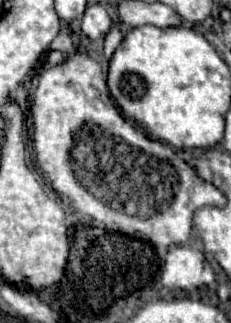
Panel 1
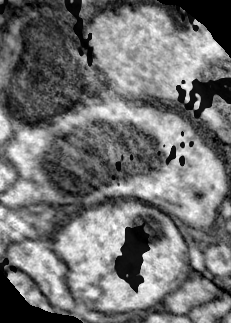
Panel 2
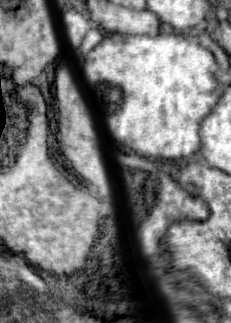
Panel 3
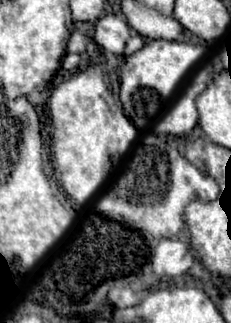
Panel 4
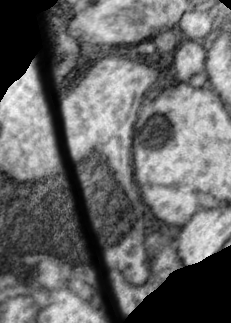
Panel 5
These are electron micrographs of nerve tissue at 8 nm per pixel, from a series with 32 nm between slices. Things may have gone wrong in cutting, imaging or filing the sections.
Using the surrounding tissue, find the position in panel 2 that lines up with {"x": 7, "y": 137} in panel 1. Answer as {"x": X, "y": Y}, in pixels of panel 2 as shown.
{"x": 217, "y": 110}

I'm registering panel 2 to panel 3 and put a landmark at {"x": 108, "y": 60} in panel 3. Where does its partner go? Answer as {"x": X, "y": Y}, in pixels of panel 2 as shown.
{"x": 173, "y": 256}

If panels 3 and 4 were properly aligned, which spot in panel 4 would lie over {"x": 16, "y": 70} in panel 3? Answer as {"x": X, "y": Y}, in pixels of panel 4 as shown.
{"x": 7, "y": 86}

